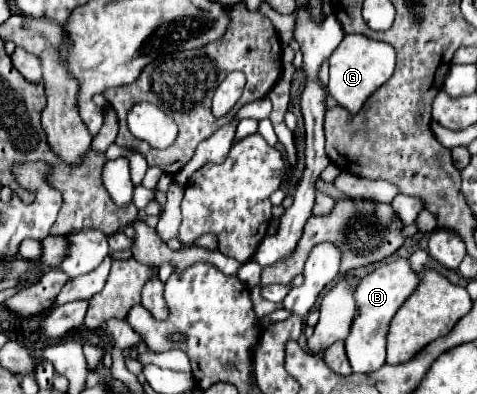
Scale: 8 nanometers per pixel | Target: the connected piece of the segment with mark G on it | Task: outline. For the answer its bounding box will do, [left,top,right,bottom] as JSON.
[327,34,395,114]

